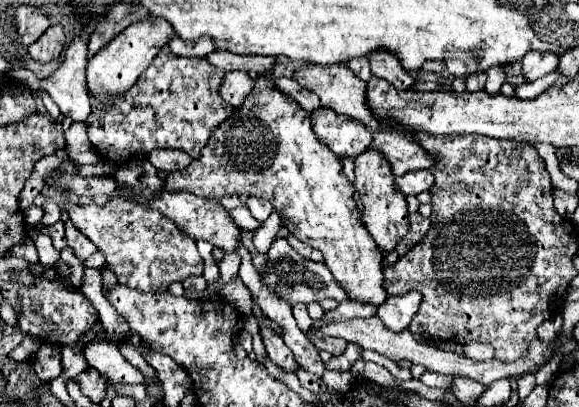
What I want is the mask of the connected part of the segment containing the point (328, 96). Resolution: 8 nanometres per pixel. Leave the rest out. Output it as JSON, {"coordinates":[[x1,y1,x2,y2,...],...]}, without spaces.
{"coordinates":[[303,64,301,68,295,70,293,78,303,88,317,94,325,108,333,108,337,114,357,118,371,130,383,130,383,126,373,118,373,114,365,102,365,82,355,76,355,72,349,68,349,64]]}

